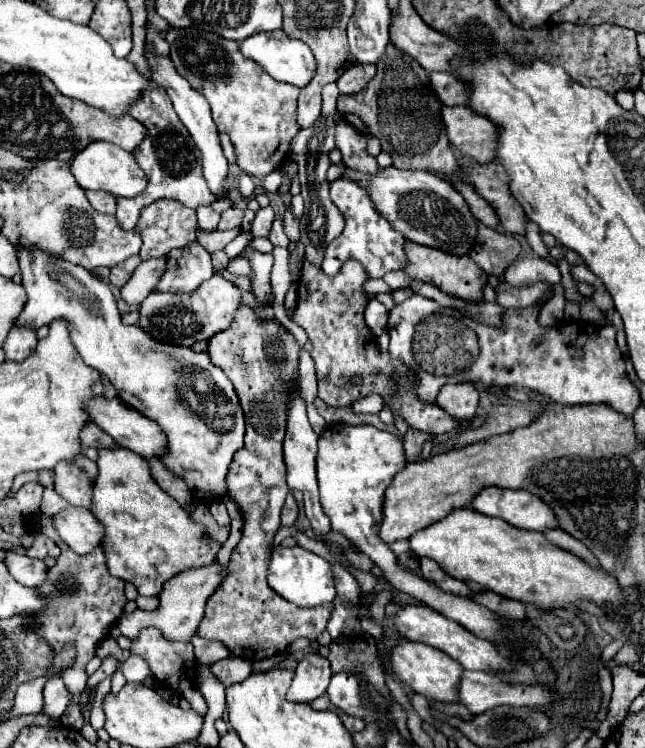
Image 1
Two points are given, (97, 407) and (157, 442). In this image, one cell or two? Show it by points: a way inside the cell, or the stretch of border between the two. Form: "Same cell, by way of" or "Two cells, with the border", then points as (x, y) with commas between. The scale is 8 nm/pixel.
Same cell, by way of (151, 436)

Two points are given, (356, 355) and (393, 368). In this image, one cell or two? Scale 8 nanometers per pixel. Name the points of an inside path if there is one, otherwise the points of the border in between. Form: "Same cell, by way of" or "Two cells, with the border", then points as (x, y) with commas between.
Same cell, by way of (368, 367)

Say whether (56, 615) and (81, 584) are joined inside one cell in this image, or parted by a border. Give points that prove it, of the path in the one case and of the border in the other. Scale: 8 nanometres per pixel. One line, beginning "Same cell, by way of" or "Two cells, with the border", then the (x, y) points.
Same cell, by way of (75, 604)

